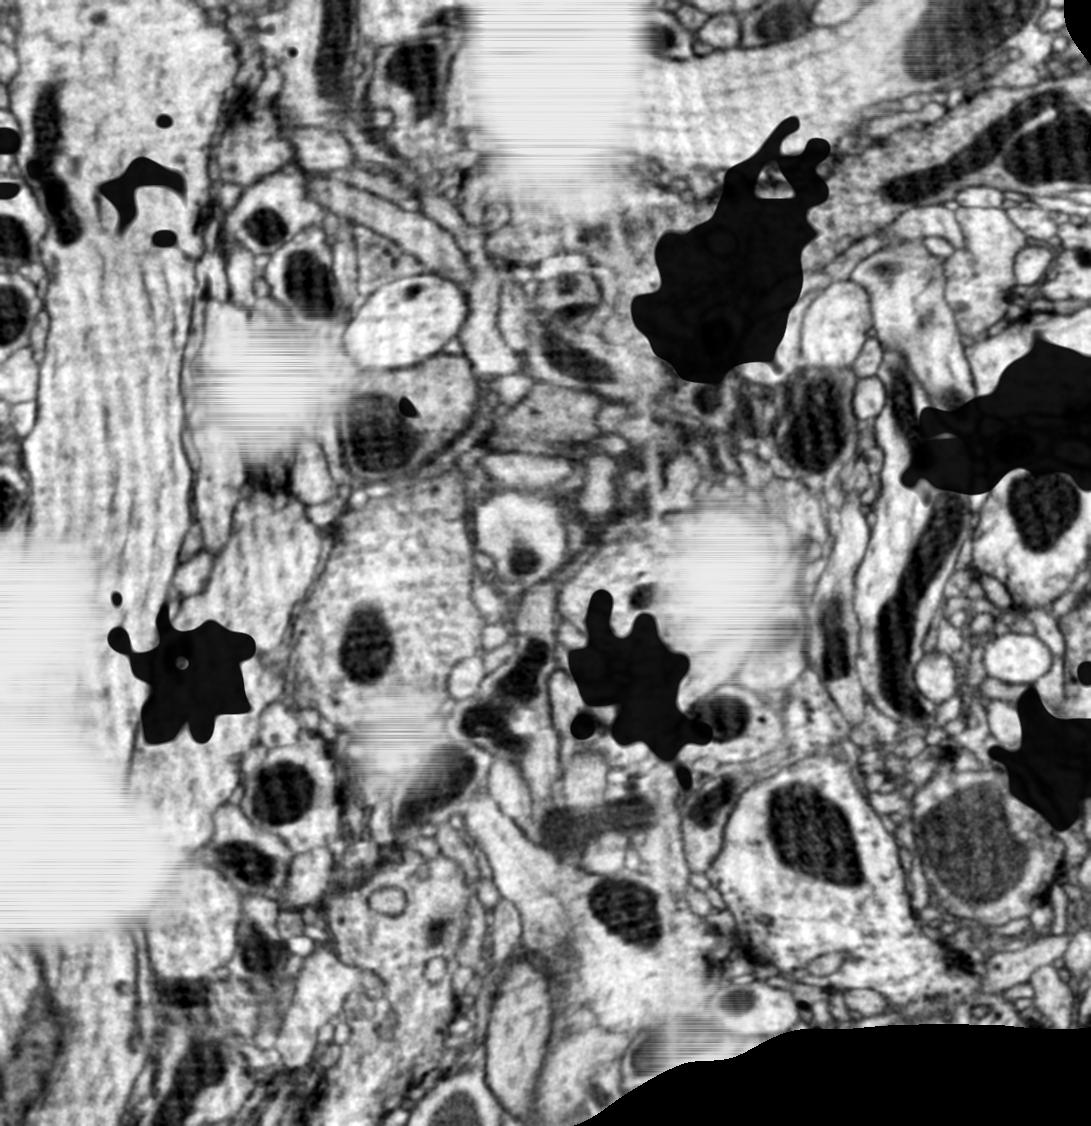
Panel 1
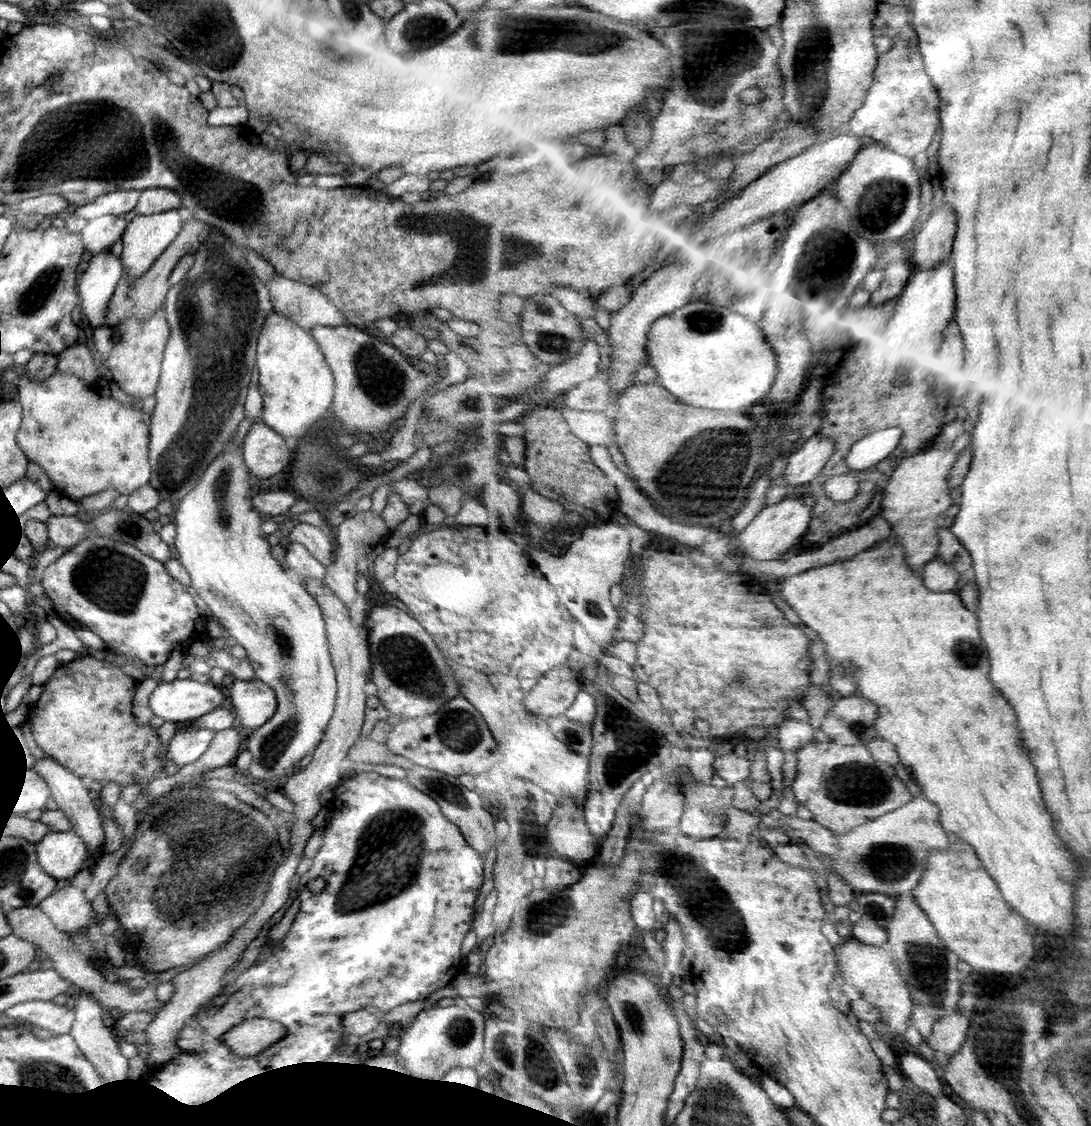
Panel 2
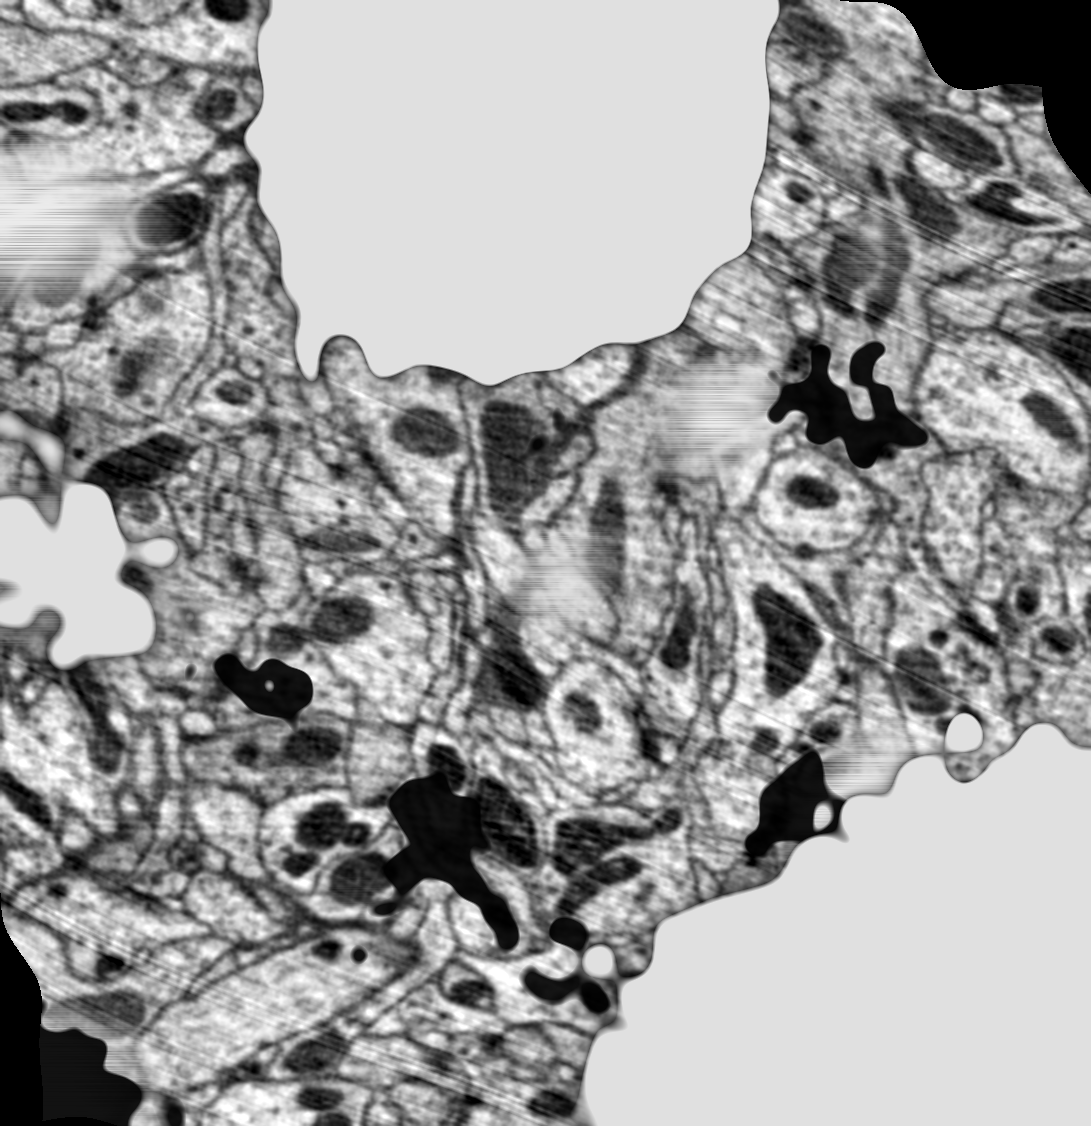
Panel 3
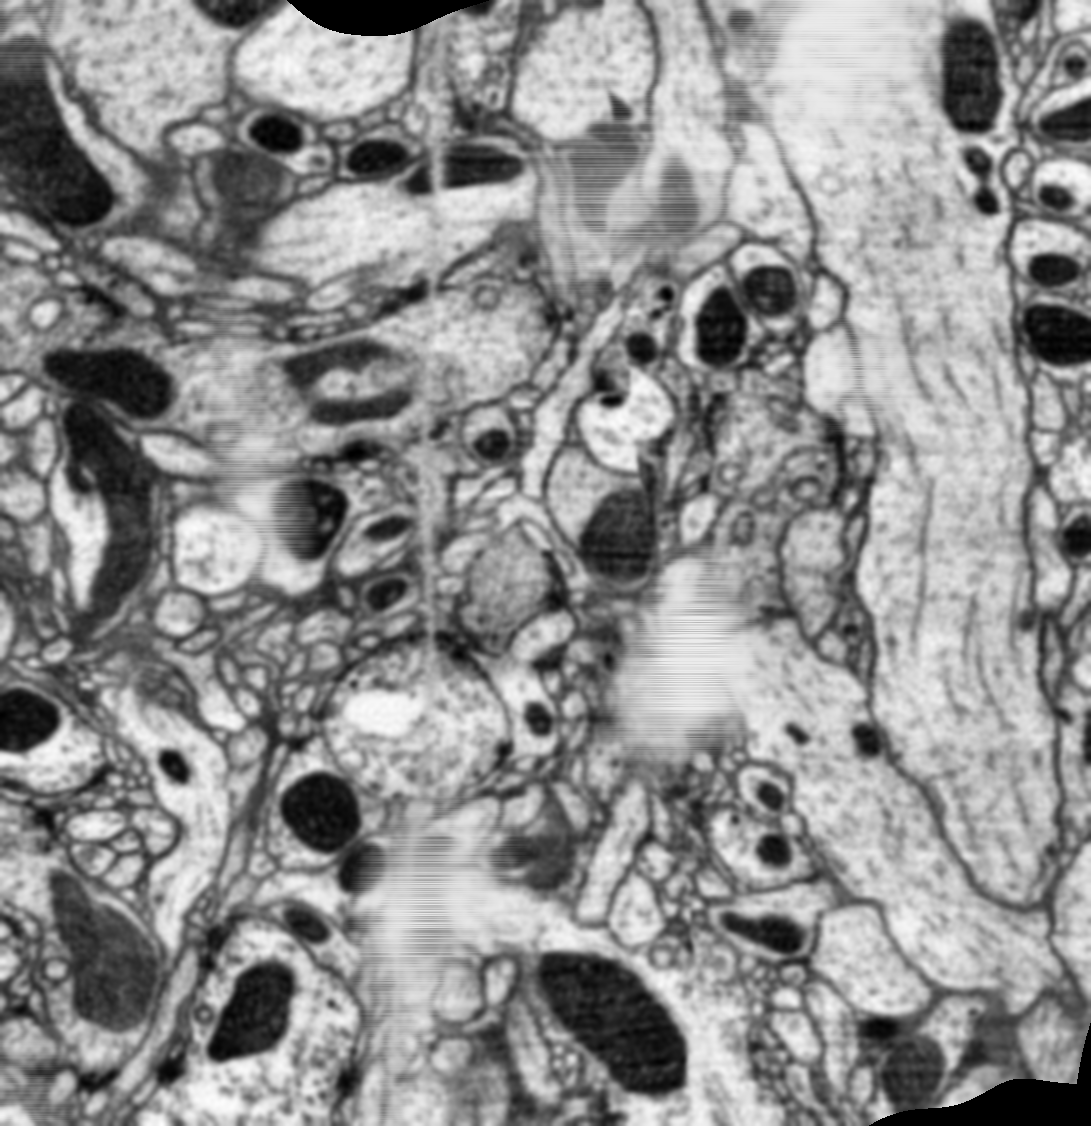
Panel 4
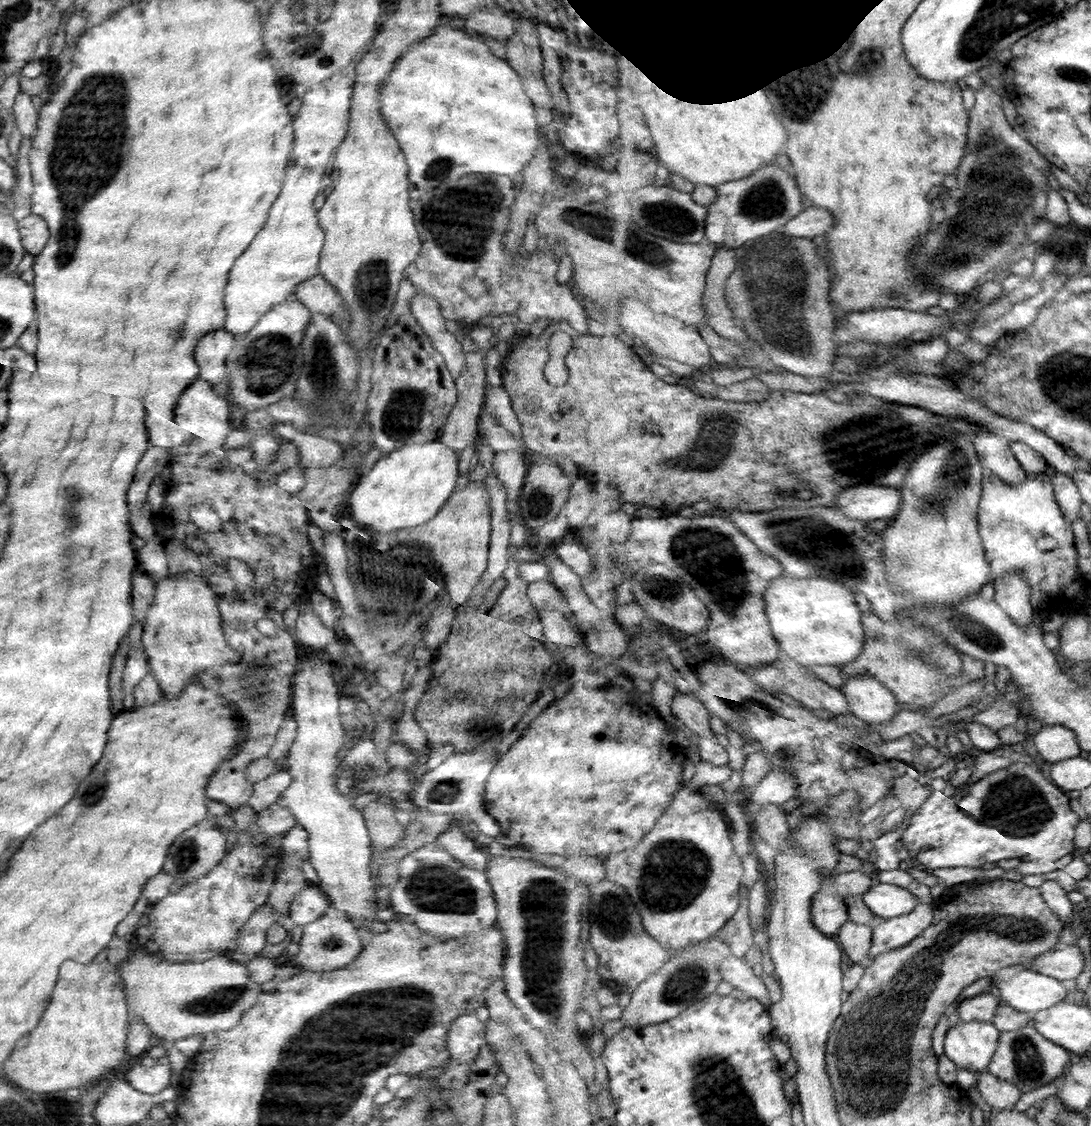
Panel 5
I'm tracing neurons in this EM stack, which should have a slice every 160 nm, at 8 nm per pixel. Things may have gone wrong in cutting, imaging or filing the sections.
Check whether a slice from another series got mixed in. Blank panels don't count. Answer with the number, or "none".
3

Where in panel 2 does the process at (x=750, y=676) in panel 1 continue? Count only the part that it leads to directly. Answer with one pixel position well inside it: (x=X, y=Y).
(x=411, y=673)

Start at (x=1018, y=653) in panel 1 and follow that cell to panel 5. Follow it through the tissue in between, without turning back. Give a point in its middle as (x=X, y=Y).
(x=888, y=902)

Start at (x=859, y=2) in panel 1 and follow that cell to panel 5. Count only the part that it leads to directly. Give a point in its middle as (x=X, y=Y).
(x=811, y=222)

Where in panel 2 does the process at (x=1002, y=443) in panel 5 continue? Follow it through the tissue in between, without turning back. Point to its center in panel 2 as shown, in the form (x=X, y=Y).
(x=144, y=239)

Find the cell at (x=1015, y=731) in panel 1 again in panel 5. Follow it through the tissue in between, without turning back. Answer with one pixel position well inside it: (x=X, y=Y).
(x=896, y=933)

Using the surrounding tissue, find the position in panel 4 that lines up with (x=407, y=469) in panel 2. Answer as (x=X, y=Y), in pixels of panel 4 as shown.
(x=341, y=597)

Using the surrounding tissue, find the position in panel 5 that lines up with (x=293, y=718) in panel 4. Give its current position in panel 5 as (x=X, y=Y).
(x=719, y=769)

